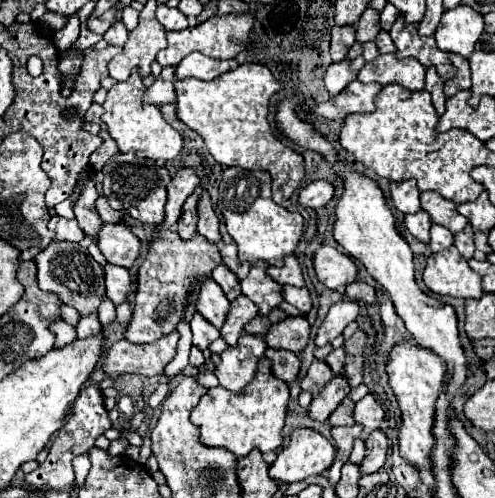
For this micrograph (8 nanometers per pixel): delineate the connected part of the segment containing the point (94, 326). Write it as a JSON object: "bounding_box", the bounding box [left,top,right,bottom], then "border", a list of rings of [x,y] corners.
{"bounding_box":[76,314,102,338],"border":[[[92,314],[92,316],[82,316],[78,326],[76,326],[76,332],[78,332],[78,338],[90,338],[94,334],[100,334],[102,332],[102,326],[98,322],[98,316]]]}

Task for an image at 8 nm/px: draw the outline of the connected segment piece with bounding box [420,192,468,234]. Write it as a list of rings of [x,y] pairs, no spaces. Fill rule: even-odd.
[[[422,192],[420,202],[422,202],[422,208],[430,214],[434,224],[442,224],[454,234],[460,232],[468,224],[468,218],[462,218],[458,214],[458,210],[456,210],[458,206],[454,202],[450,202],[448,198],[442,198],[440,194]]]

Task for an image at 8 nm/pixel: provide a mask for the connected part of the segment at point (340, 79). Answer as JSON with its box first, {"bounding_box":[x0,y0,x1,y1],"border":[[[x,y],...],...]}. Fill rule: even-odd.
{"bounding_box":[324,58,364,96],"border":[[[354,58],[354,60],[342,60],[342,62],[332,62],[326,70],[324,82],[330,92],[330,96],[336,96],[342,88],[346,88],[352,80],[356,80],[360,68],[364,66],[364,58]]]}

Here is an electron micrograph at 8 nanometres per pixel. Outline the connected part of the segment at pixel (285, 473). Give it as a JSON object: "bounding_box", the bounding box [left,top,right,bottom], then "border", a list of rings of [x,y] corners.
{"bounding_box":[270,428,336,482],"border":[[[298,428],[290,436],[290,444],[284,446],[274,464],[270,476],[278,482],[298,482],[314,474],[322,474],[336,458],[336,446],[312,428]]]}

